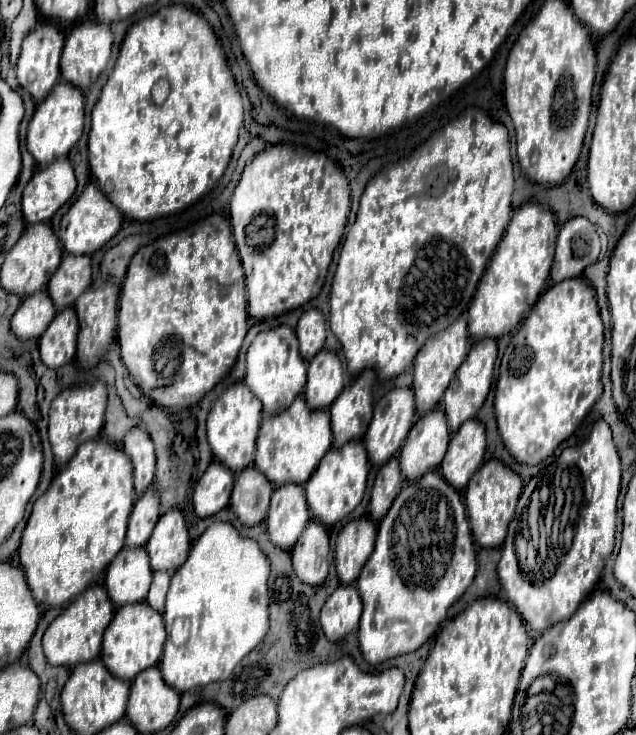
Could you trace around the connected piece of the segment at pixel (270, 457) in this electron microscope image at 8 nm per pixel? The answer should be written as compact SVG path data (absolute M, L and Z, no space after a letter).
M297 396L295 402L269 418L263 420L261 432L257 438L257 452L255 452L255 466L259 472L265 472L269 476L269 482L277 484L303 484L313 474L313 468L321 462L321 456L329 452L331 448L331 424L329 424L329 412L317 410L311 412L303 400L303 396Z

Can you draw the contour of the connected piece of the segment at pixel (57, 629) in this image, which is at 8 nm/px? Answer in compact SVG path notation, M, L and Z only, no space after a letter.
M91 586L81 596L77 596L69 604L69 608L51 622L51 626L47 628L47 632L43 636L43 650L45 650L45 658L49 660L49 664L73 668L77 664L83 664L85 660L99 658L103 632L109 626L113 612L115 612L115 608L113 608L105 588L101 588L101 586Z

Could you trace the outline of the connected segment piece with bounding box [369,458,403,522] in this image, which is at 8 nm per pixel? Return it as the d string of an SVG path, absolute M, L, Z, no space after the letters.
M393 458L379 470L375 478L375 486L369 502L369 516L373 522L379 522L381 516L385 516L401 486L403 486L403 476L399 470L399 460Z

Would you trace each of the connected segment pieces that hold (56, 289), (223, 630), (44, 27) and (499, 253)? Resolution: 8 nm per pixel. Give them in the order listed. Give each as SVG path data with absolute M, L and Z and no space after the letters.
M63 256L61 266L53 274L47 292L57 310L75 304L77 296L91 284L91 258L89 256Z
M213 522L199 540L193 542L187 562L177 568L171 578L167 606L165 606L165 626L173 628L175 620L189 622L189 638L183 644L175 644L171 634L163 650L163 660L159 664L163 680L177 692L185 692L197 686L207 686L211 682L227 680L235 666L263 640L269 630L269 558L261 552L259 544L251 538L241 538L239 532L229 522Z
M39 22L33 32L29 32L23 38L21 56L17 62L17 82L33 96L35 104L41 104L41 100L53 90L53 84L59 82L59 60L63 50L63 34L57 30L51 22Z
M527 202L515 210L509 228L499 242L469 308L469 336L473 340L501 338L509 334L533 308L541 290L545 290L555 254L557 224L555 214L547 206Z

